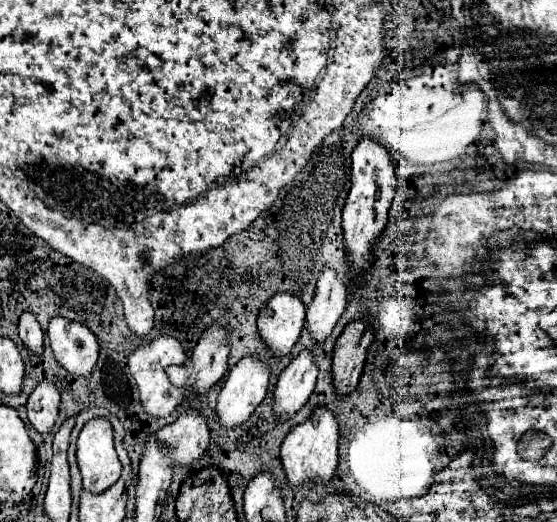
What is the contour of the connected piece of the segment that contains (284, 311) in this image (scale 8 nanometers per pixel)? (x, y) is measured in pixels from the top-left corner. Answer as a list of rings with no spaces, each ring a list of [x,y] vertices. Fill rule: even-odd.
[[[279,292],[259,312],[259,334],[275,356],[285,356],[305,326],[305,306],[297,294]]]

